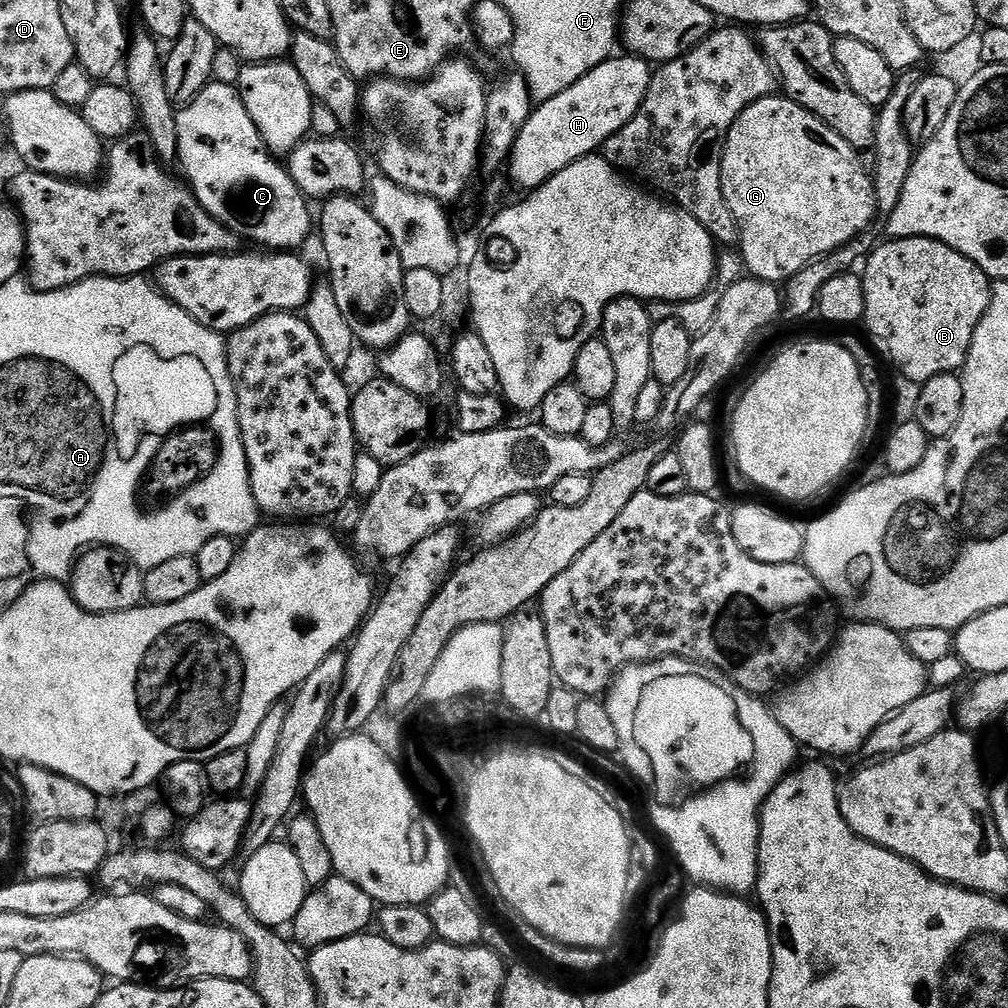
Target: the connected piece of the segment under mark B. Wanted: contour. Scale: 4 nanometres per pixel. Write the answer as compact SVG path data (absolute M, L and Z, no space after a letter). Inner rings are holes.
M923 236L905 240L888 238L885 241L885 244L884 241L877 243L862 271L866 290L862 324L868 327L867 339L871 347L881 357L884 355L897 368L895 371L899 375L919 384L938 374L959 373L968 361L974 330L978 330L978 322L982 322L992 301L993 281L977 264L970 262L970 258L937 240Z

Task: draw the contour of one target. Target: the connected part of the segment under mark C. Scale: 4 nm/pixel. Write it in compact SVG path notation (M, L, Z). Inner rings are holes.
M210 82L204 89L199 92L190 103L183 105L177 111L176 121L178 122L178 164L184 167L183 179L189 188L192 189L194 195L198 198L198 202L205 208L208 213L214 217L222 226L229 228L237 238L241 241L253 240L256 244L261 244L264 250L300 250L304 243L308 240L308 235L314 232L314 212L308 209L309 201L306 199L300 187L292 181L292 175L287 167L277 157L269 152L267 146L262 142L262 138L258 134L258 126L254 126L254 122L250 122L250 114L246 114L246 106L242 102L239 91L231 84L217 84Z

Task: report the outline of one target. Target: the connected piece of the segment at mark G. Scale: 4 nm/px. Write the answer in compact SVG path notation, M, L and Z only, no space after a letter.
M773 94L746 106L742 114L734 122L734 126L724 137L724 150L720 154L720 185L722 194L726 198L726 206L730 206L730 214L734 214L734 222L738 226L738 255L744 261L744 267L749 277L757 280L768 280L770 283L779 285L786 282L798 270L802 270L810 262L814 262L820 256L826 256L836 248L841 248L846 242L855 240L863 232L873 227L872 219L877 219L876 195L869 169L864 169L864 164L856 149L852 148L846 141L834 131L826 122L819 120L810 110L798 106L798 102L788 99L783 94Z

